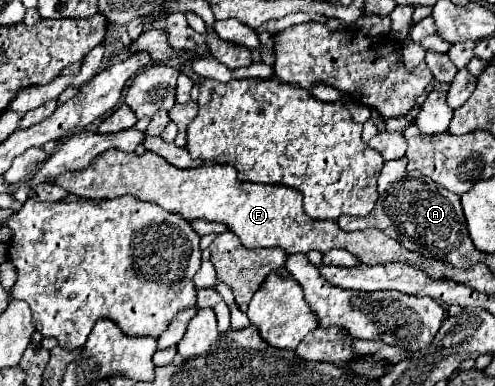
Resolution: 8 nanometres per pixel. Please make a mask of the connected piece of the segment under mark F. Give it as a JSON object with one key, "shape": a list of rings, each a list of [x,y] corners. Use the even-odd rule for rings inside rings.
{"shape":[[[109,149],[93,159],[87,169],[79,173],[63,175],[59,181],[51,181],[85,199],[115,199],[121,195],[135,195],[141,201],[157,203],[159,207],[181,215],[187,221],[207,219],[225,223],[243,245],[249,249],[257,247],[279,247],[287,255],[307,253],[311,249],[327,253],[335,247],[347,249],[357,255],[365,265],[385,265],[387,261],[407,263],[407,249],[399,241],[387,237],[377,229],[365,231],[343,231],[335,221],[319,221],[303,211],[303,195],[299,189],[285,185],[261,185],[243,183],[235,177],[231,165],[211,165],[197,169],[179,169],[169,165],[163,157],[147,151],[145,155],[123,153]]]}

